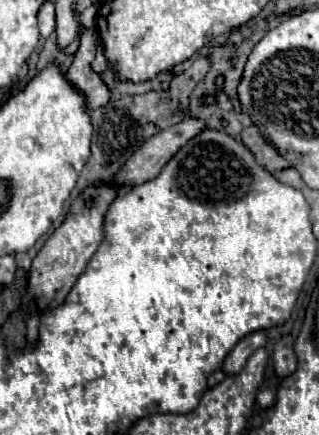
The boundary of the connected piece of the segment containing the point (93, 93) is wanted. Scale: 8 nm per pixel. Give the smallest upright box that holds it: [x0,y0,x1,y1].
[67,28,111,110]

